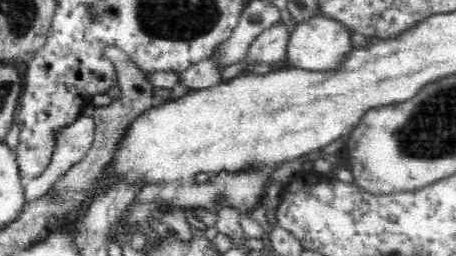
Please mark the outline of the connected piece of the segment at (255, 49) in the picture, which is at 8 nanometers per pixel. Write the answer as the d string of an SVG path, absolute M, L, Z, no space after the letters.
M277 23L265 32L261 32L246 48L241 64L249 66L265 63L270 66L286 60L286 46L292 30L285 23Z

